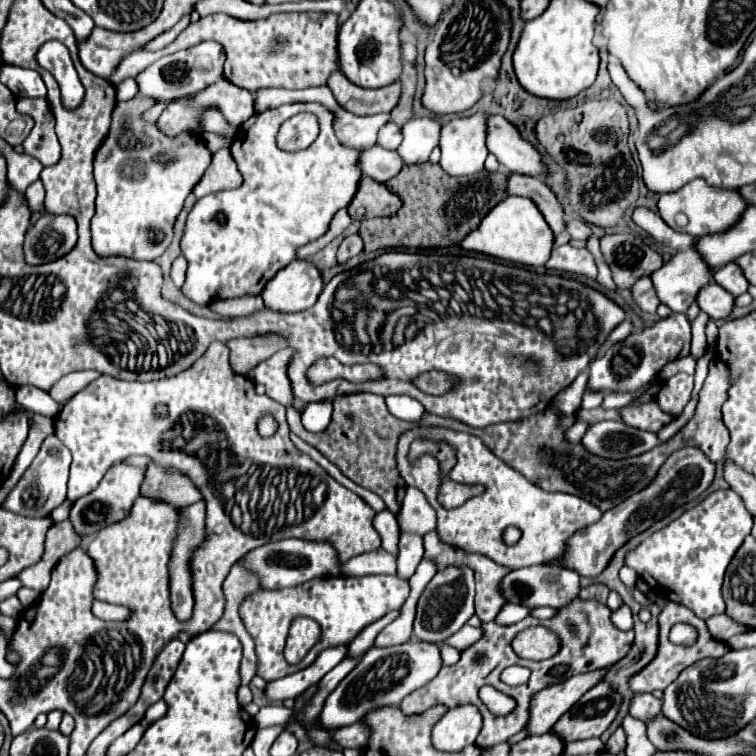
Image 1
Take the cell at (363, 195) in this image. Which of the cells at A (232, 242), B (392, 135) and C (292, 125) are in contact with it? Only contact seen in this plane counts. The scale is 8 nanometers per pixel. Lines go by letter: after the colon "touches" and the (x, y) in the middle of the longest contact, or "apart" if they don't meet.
A: touches (355, 192)
B: apart
C: apart

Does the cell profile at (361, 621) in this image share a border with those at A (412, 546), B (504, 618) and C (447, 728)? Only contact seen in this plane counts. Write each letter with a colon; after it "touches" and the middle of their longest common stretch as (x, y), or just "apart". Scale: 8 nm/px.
A: touches (402, 578)
B: apart
C: apart

